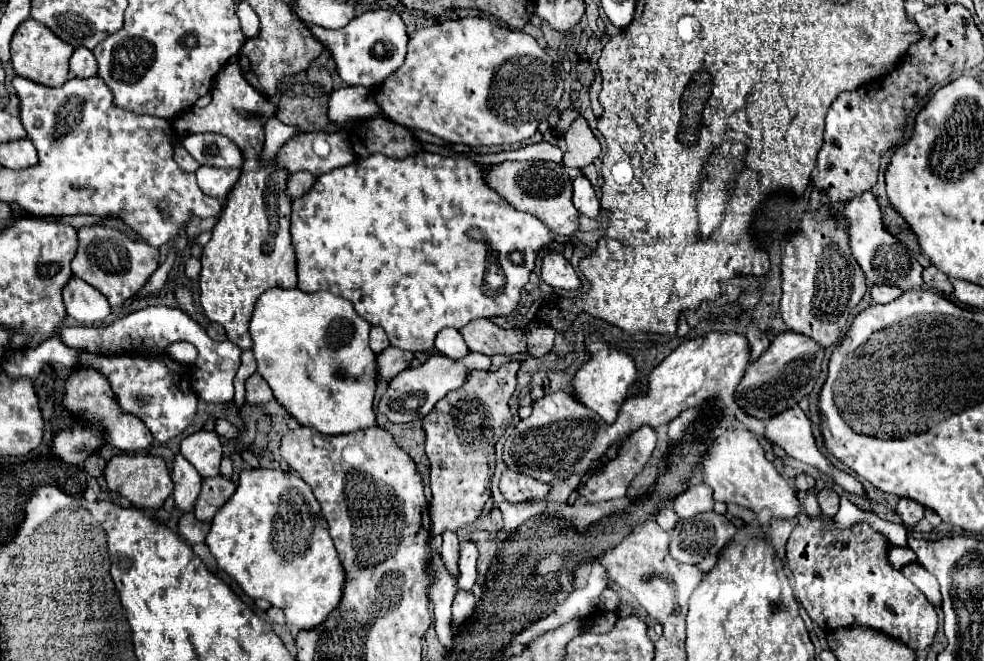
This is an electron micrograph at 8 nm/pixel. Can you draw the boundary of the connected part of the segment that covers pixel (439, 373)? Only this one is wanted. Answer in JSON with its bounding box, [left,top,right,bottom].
[378,353,492,423]

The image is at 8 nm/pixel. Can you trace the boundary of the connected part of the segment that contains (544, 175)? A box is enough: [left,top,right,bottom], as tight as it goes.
[486,161,580,237]

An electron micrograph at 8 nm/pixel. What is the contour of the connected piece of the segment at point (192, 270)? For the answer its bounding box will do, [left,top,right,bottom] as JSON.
[184,257,201,282]

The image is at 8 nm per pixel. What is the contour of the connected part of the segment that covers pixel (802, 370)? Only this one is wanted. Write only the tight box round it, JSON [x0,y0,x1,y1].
[734,331,824,421]

